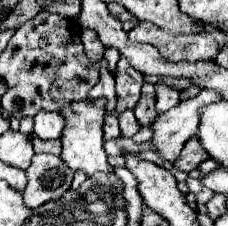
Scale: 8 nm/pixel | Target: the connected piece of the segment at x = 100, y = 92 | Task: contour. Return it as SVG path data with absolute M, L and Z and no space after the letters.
M103 58L99 62L99 72L101 72L101 80L97 86L93 86L93 90L89 92L89 100L95 100L95 98L107 98L107 110L113 112L115 110L115 78L107 66L107 60Z

